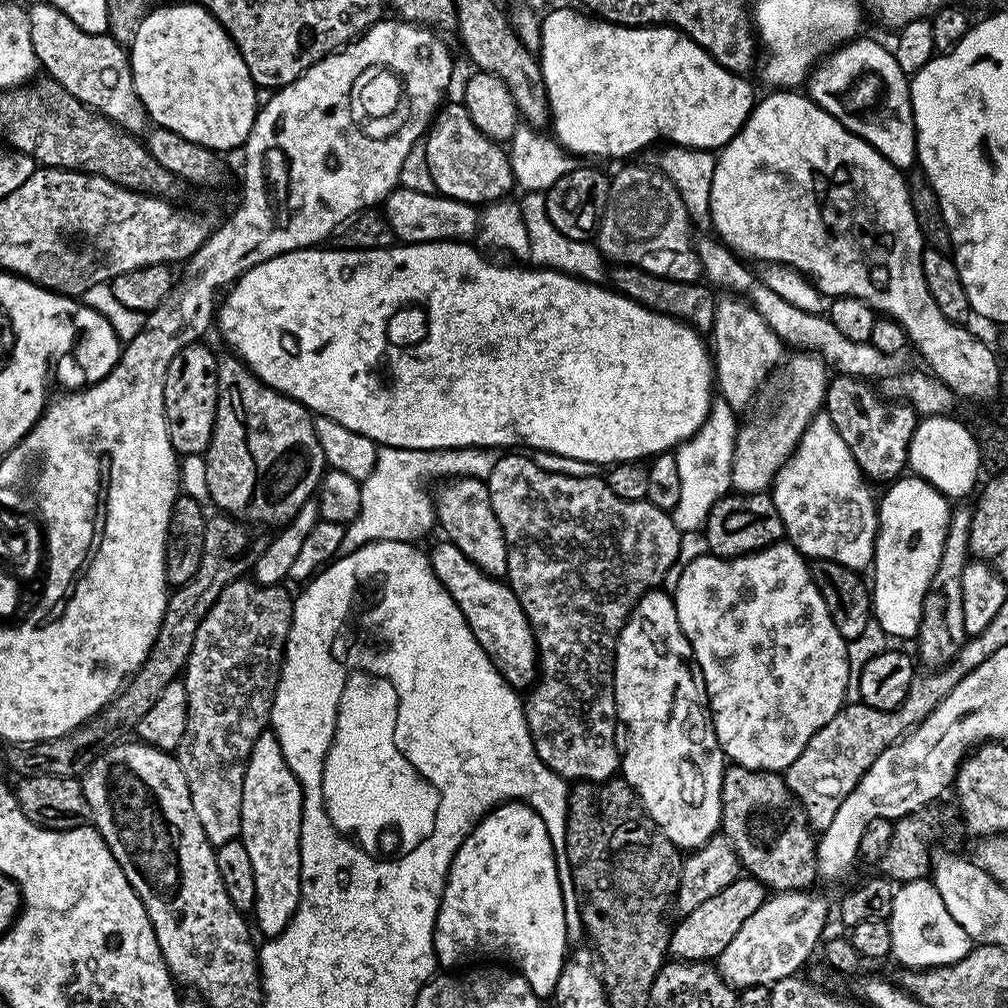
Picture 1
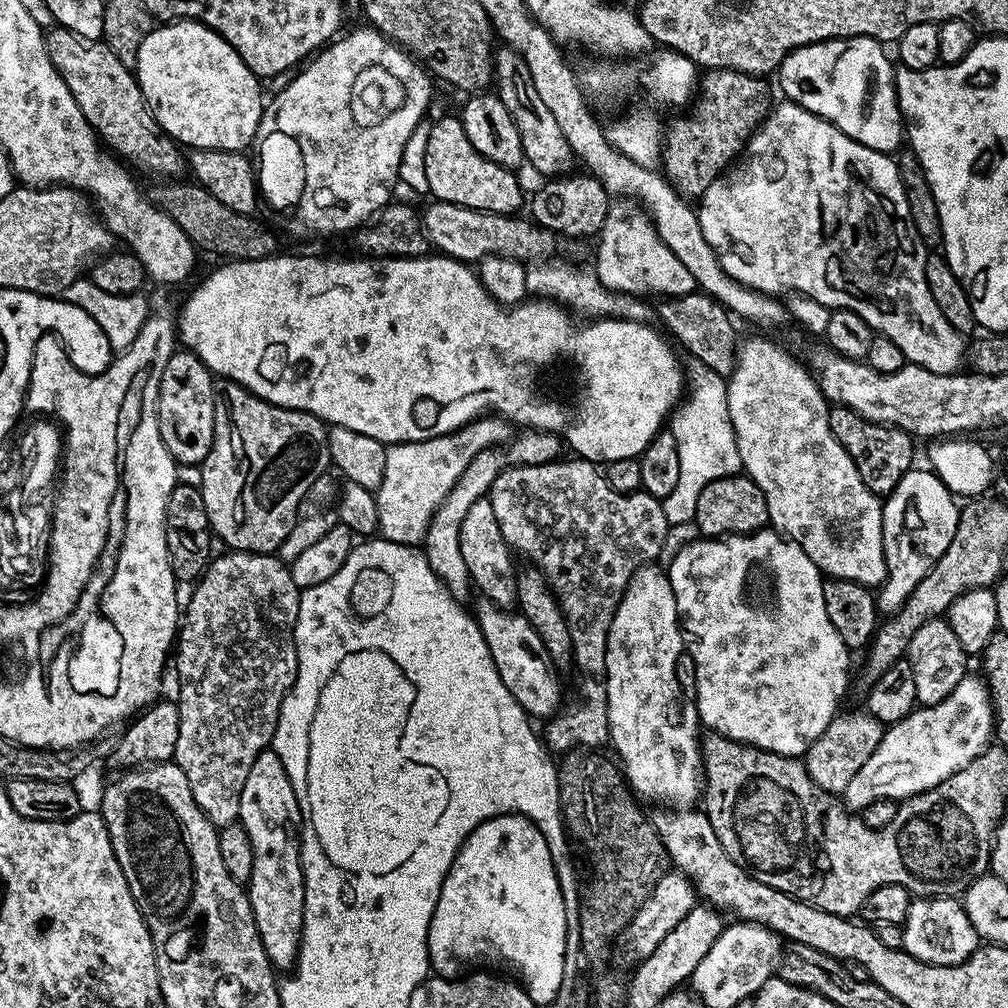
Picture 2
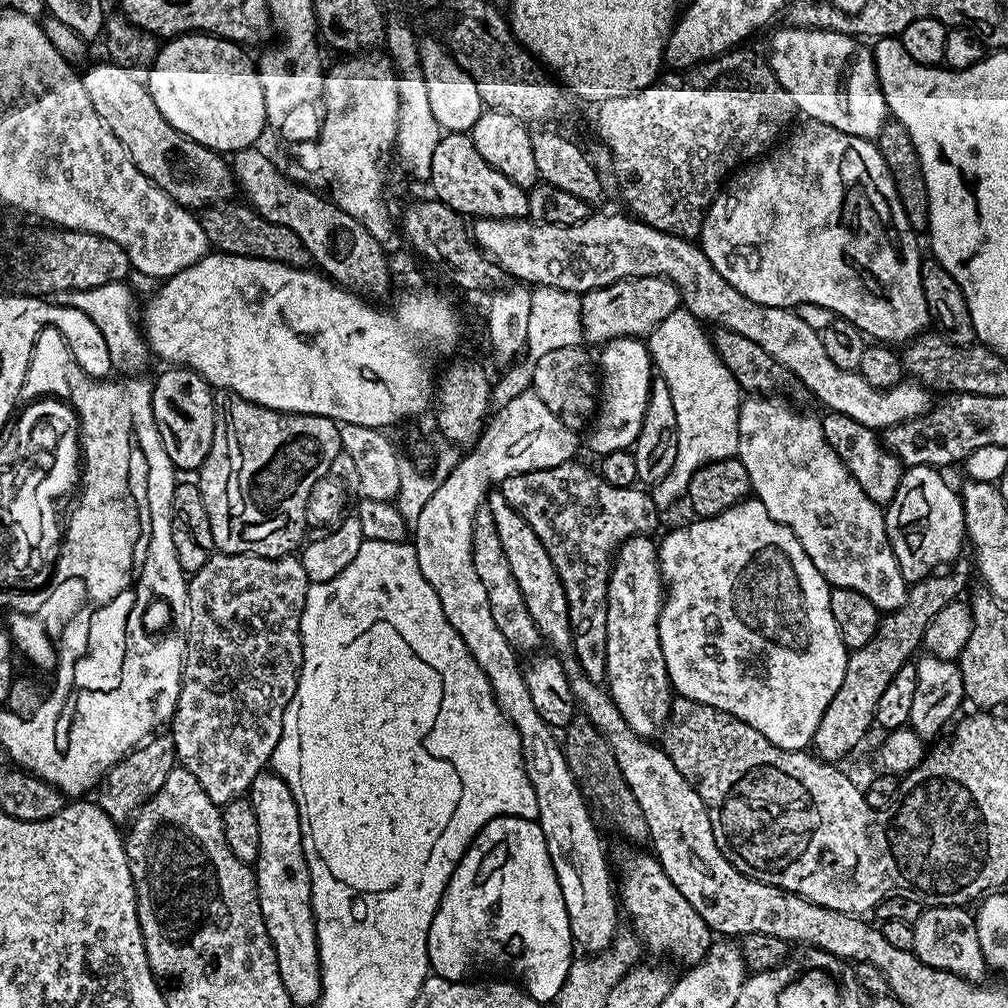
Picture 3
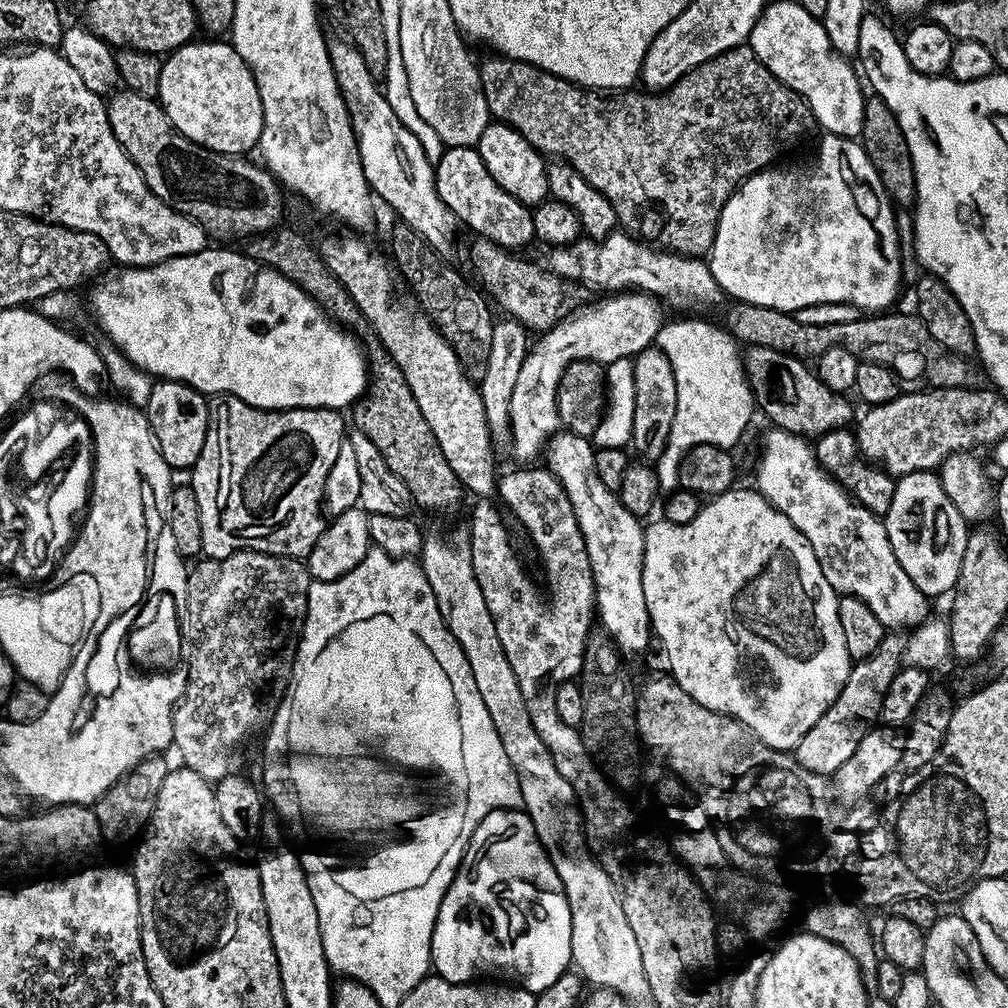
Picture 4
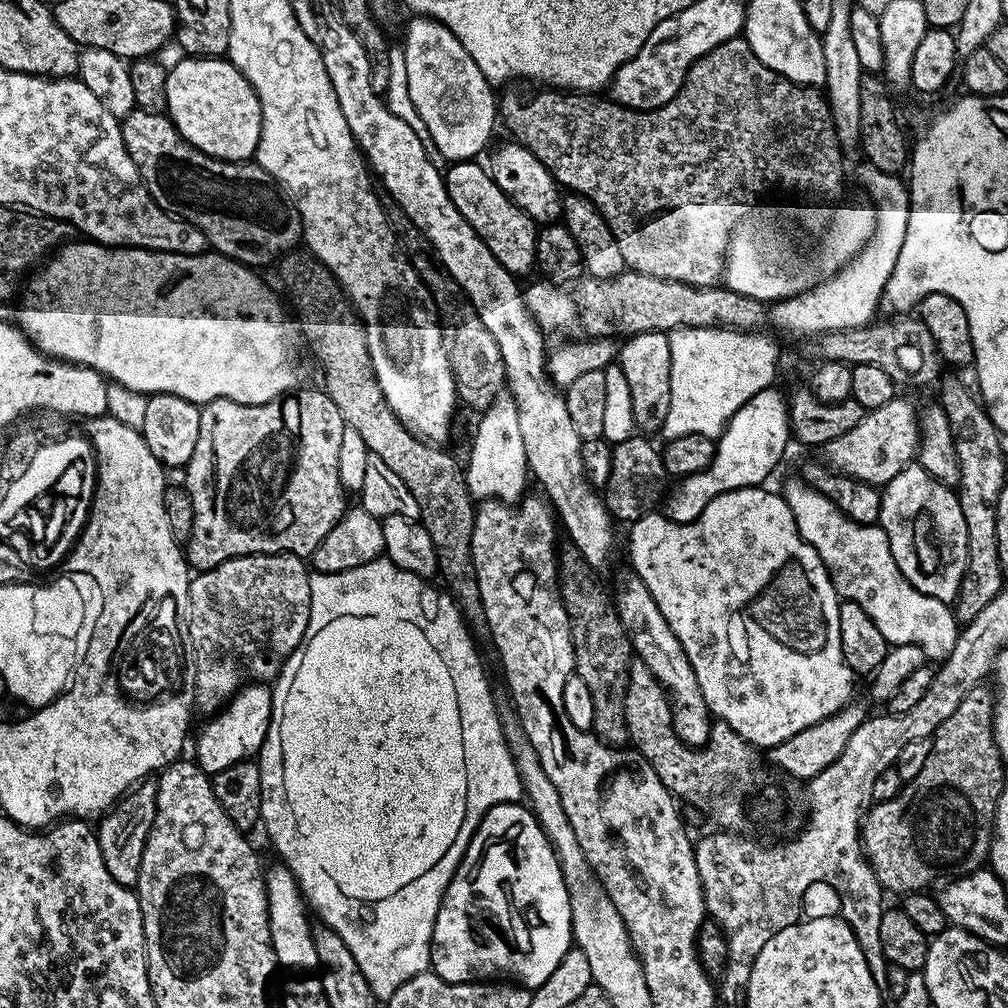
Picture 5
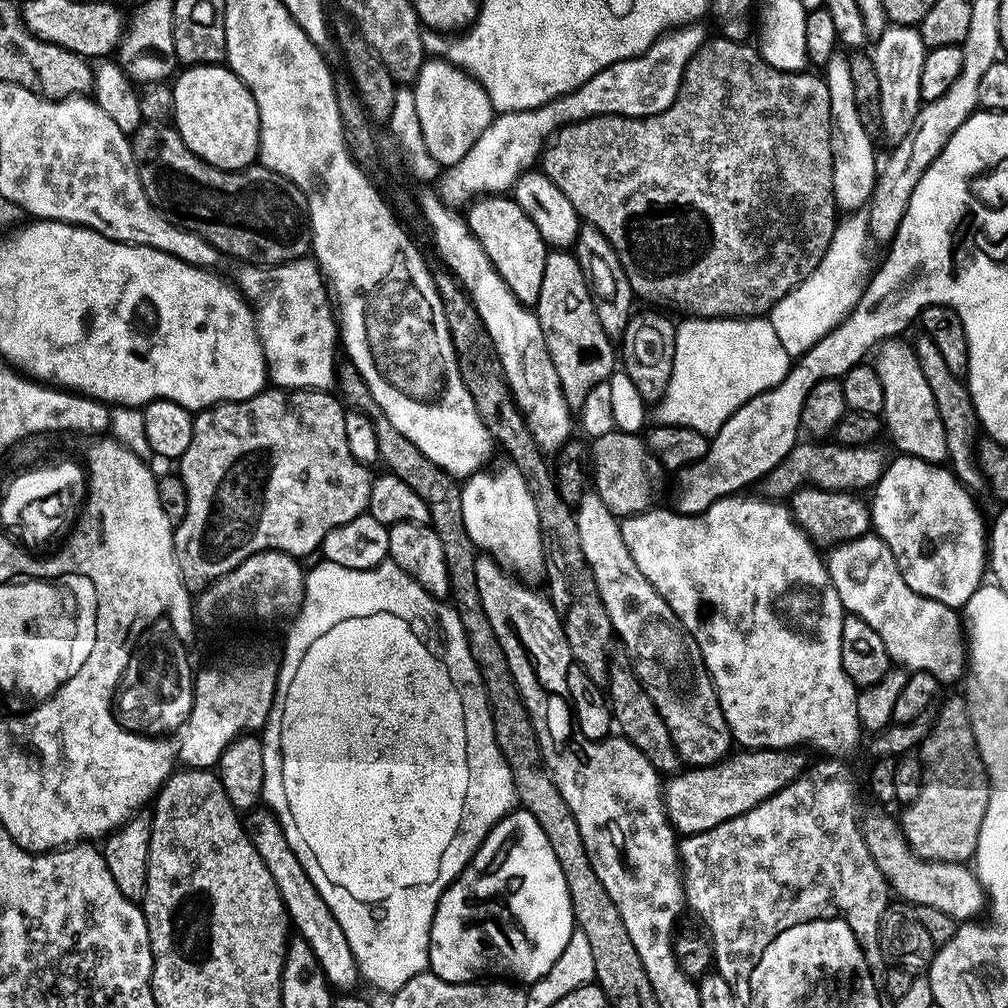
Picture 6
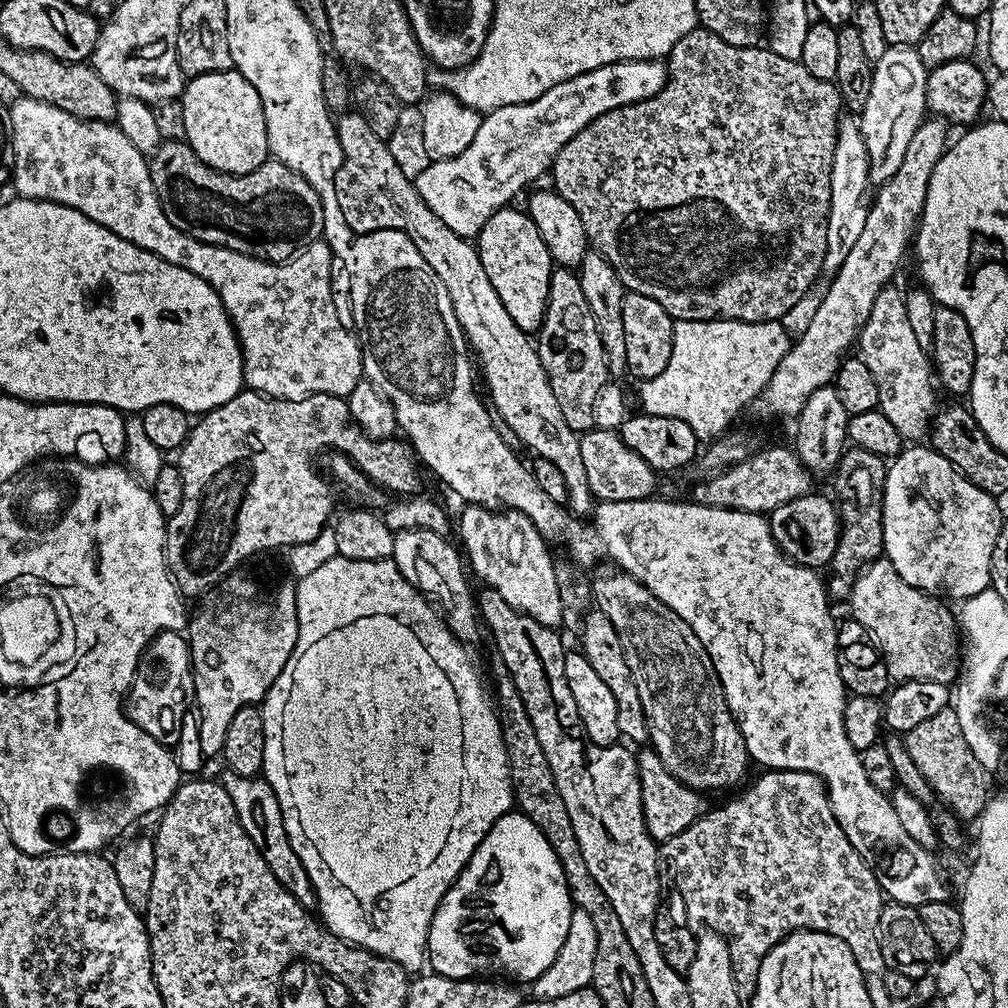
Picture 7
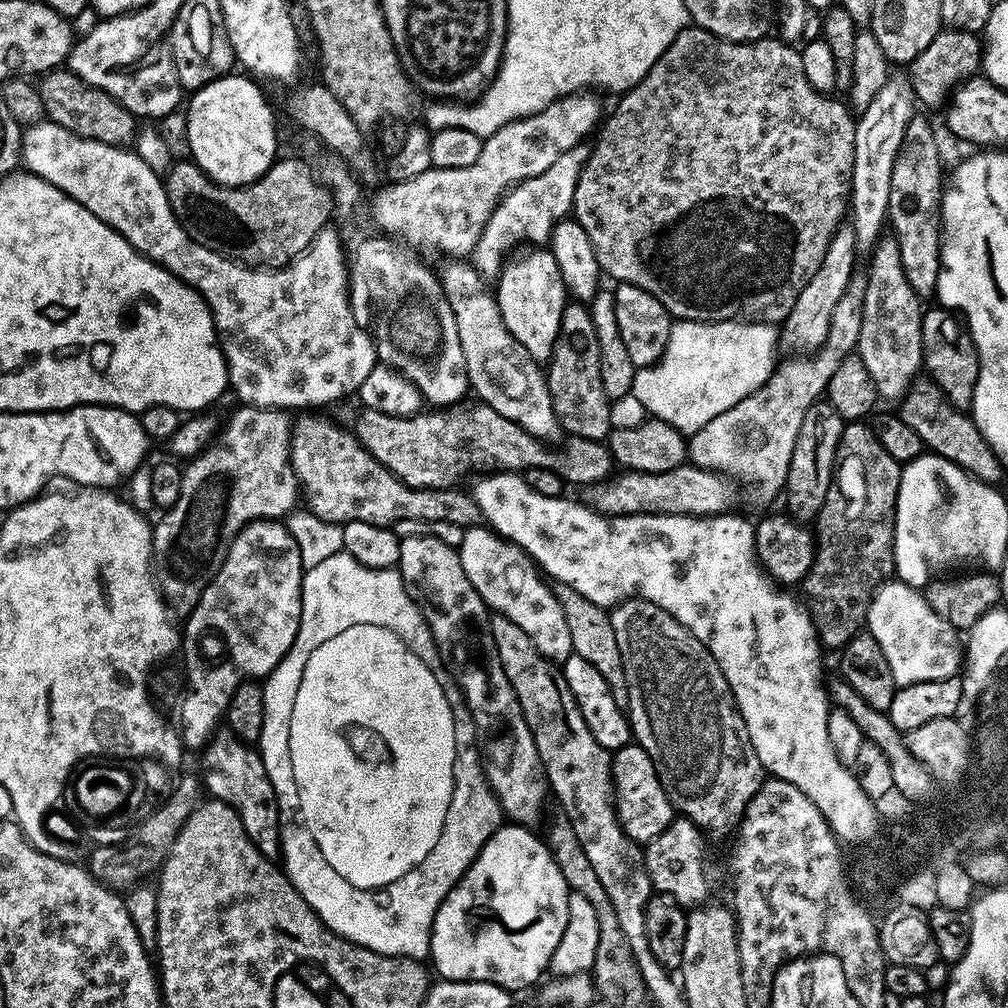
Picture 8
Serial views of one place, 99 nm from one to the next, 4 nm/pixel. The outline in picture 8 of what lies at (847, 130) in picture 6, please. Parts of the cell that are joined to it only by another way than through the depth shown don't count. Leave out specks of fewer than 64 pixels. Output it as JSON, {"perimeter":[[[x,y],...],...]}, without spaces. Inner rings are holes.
{"perimeter":[[[841,223],[826,250],[826,258],[822,258],[822,266],[818,266],[814,278],[806,282],[802,294],[798,294],[798,302],[794,302],[794,310],[790,310],[790,314],[782,322],[778,332],[778,344],[783,351],[785,348],[788,354],[811,354],[820,348],[830,328],[834,306],[838,306],[848,284],[854,279],[852,267],[855,266],[856,259],[856,231],[851,223]]]}

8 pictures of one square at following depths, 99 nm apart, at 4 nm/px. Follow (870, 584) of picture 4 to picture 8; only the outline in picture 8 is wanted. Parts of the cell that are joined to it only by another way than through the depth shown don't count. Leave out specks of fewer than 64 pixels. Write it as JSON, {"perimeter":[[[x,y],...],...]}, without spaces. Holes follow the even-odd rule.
{"perimeter":[[[899,578],[889,579],[875,589],[872,601],[868,603],[866,631],[882,646],[882,654],[886,654],[886,662],[890,666],[890,674],[894,674],[897,686],[905,688],[914,682],[934,682],[942,678],[957,675],[962,668],[962,640],[958,630],[946,618],[942,618],[928,604],[927,595],[923,591],[903,584]]]}

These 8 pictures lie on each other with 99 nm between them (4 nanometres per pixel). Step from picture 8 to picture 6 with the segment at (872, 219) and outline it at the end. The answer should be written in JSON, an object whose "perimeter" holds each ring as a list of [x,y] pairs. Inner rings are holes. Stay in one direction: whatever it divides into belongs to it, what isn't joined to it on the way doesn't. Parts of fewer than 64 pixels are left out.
{"perimeter":[[[896,22],[888,27],[881,36],[875,37],[876,49],[871,49],[870,55],[874,62],[874,70],[878,70],[878,94],[880,95],[880,109],[882,110],[883,139],[889,140],[889,145],[894,146],[906,138],[910,126],[914,126],[914,118],[921,106],[920,87],[922,86],[922,62],[924,61],[925,46],[924,40],[920,37],[919,27],[907,22]]]}

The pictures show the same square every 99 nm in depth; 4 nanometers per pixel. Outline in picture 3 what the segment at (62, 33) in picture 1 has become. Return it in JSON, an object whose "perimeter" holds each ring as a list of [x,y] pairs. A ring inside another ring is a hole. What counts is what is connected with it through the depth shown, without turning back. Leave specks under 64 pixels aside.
{"perimeter":[[[111,62],[96,64],[93,68],[83,69],[82,79],[86,88],[86,94],[90,96],[90,106],[98,110],[98,118],[106,122],[106,126],[122,142],[126,154],[134,162],[134,166],[150,182],[154,182],[165,192],[175,204],[180,204],[189,210],[203,210],[209,204],[228,202],[233,199],[234,177],[226,163],[225,157],[221,153],[213,152],[211,148],[202,146],[190,138],[186,138],[154,106],[154,98],[150,98],[148,89],[143,79],[137,78],[133,73],[127,72],[122,66]]]}

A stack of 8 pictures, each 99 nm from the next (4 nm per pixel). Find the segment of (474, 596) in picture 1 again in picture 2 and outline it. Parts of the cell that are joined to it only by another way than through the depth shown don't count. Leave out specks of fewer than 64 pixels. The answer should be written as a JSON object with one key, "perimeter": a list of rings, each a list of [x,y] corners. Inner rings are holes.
{"perimeter":[[[483,602],[474,608],[476,623],[488,643],[494,666],[510,694],[524,707],[529,717],[544,716],[552,718],[557,715],[556,707],[560,704],[560,680],[556,677],[557,669],[548,656],[543,638],[536,632],[527,617],[519,611],[505,610],[491,602]]]}

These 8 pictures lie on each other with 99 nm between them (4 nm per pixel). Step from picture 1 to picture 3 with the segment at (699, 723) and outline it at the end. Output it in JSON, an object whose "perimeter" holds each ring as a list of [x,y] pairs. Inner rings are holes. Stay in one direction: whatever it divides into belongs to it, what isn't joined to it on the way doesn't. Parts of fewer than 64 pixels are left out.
{"perimeter":[[[651,535],[631,536],[616,549],[612,570],[608,573],[606,654],[602,658],[602,664],[608,667],[608,695],[618,706],[622,718],[645,738],[655,737],[655,732],[657,735],[658,730],[663,729],[674,699],[658,630],[666,589],[660,578],[658,544],[652,539]]]}

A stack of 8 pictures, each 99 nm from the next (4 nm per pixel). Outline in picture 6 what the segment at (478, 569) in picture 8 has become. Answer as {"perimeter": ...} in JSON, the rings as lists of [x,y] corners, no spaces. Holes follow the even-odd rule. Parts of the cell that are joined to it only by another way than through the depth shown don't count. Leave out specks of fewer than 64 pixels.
{"perimeter":[[[515,466],[496,468],[493,472],[481,470],[472,473],[463,481],[460,489],[462,498],[462,522],[466,522],[466,534],[470,534],[470,542],[481,552],[496,559],[509,572],[525,582],[541,579],[544,576],[544,547],[542,534],[538,526],[538,510],[534,506],[534,498],[530,490],[526,490],[526,478]]]}

